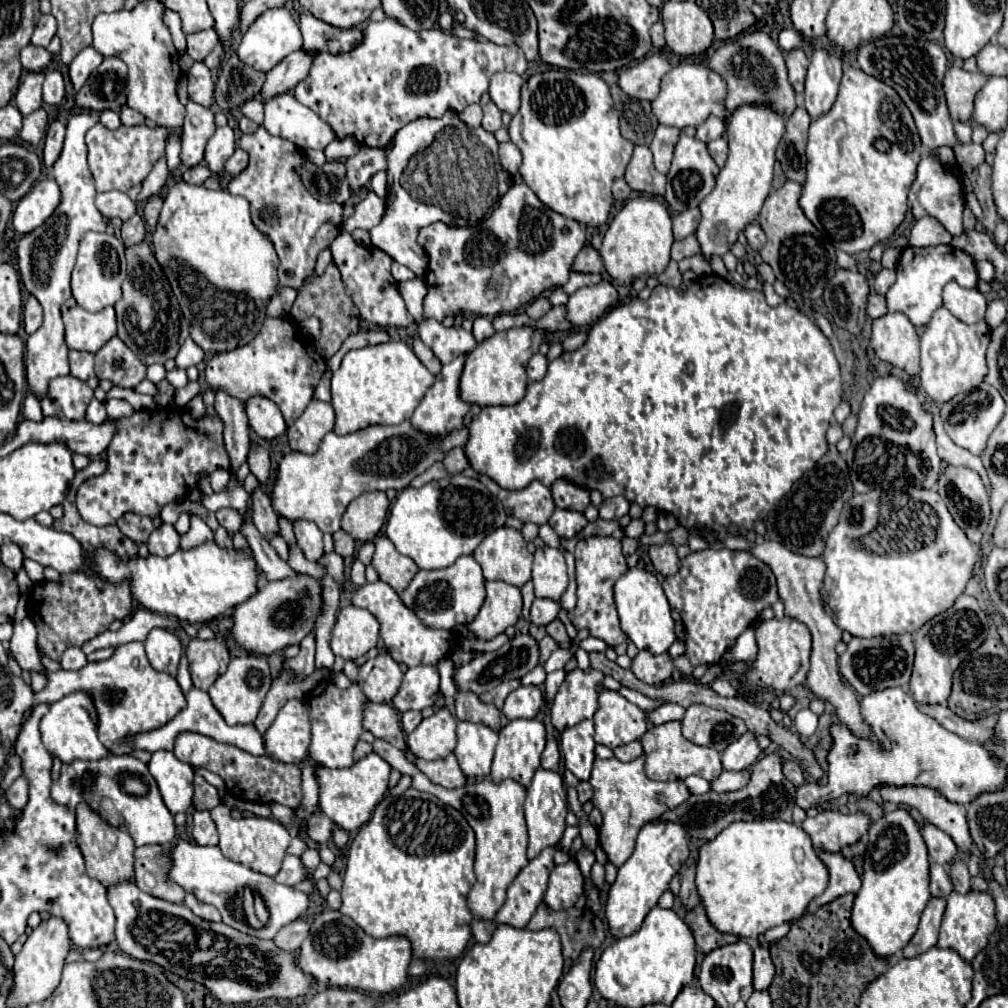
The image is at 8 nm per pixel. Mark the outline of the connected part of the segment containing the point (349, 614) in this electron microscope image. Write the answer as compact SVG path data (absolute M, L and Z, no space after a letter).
M349 605L339 611L331 631L331 649L337 657L357 659L373 649L377 641L379 623L367 609Z

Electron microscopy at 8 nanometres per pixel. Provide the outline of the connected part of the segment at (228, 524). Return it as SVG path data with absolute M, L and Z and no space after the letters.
M225 507L225 509L219 509L219 511L217 511L217 521L219 521L221 527L227 529L227 535L233 537L235 533L241 531L241 527L243 527L243 523L245 523L245 515L239 513L239 511L233 509L233 507Z

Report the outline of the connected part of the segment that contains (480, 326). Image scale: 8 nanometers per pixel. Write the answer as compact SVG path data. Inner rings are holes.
M477 317L477 319L473 321L473 335L475 335L475 339L477 339L479 343L485 341L485 339L489 339L489 337L493 337L493 335L495 335L495 327L493 327L491 319L487 319L487 317Z

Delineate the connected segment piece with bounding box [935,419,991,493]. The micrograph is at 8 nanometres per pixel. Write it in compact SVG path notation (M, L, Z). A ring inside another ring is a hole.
M939 419L935 421L935 433L937 433L937 451L939 451L939 457L941 457L947 465L967 467L967 469L977 471L977 473L981 475L981 479L983 479L987 491L991 493L991 481L989 481L989 477L987 477L987 473L985 473L985 469L983 469L981 459L975 457L975 455L971 455L971 453L967 453L965 449L959 449L959 447L947 437L947 433L943 433L943 425L941 425Z

